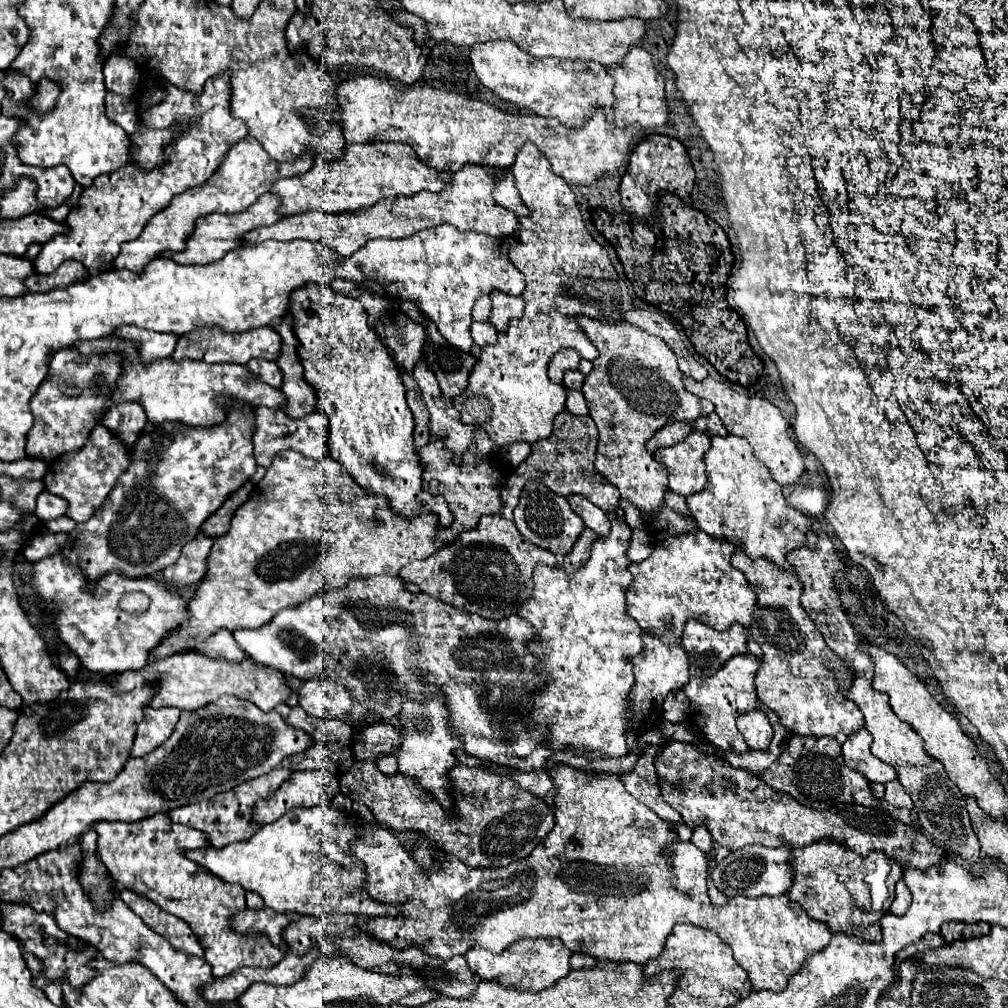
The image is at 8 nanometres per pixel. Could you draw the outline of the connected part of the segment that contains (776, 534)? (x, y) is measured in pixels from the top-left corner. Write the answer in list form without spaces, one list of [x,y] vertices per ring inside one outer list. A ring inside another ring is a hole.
[[[726,435],[712,437],[710,441],[712,447],[704,455],[708,477],[706,487],[686,499],[698,527],[712,537],[724,537],[732,543],[740,543],[752,559],[764,557],[782,569],[792,569],[786,561],[786,553],[798,549],[800,545],[814,545],[818,539],[808,529],[808,517],[786,503],[782,487],[772,479],[768,467],[754,457],[746,439]],[[776,519],[782,521],[780,529],[772,525]]]

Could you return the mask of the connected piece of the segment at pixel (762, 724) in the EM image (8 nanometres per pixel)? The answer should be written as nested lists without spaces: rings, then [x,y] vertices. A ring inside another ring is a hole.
[[[760,709],[740,715],[736,725],[750,749],[766,751],[770,747],[770,741],[774,737],[774,729],[772,729],[768,717]]]

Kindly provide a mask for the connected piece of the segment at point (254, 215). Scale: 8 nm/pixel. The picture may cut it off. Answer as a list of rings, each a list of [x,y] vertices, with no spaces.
[[[266,193],[262,195],[254,205],[250,205],[250,209],[240,211],[240,213],[210,213],[204,215],[200,219],[196,219],[194,223],[194,231],[190,233],[184,251],[176,253],[176,251],[164,251],[162,257],[168,257],[172,261],[178,261],[180,265],[196,265],[196,263],[212,263],[218,261],[220,257],[224,257],[224,253],[232,251],[234,247],[240,245],[240,237],[260,225],[274,225],[274,221],[280,219],[280,215],[276,213],[280,201],[276,195]]]

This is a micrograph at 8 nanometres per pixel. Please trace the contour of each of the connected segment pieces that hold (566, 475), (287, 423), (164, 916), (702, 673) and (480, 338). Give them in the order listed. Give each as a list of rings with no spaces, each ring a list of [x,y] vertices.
[[[558,413],[554,417],[554,431],[550,437],[544,441],[538,441],[532,445],[530,457],[512,473],[512,477],[506,483],[506,489],[502,489],[502,501],[508,507],[518,505],[520,491],[528,481],[540,481],[548,489],[552,489],[558,495],[584,495],[590,499],[594,505],[598,505],[602,511],[618,507],[618,489],[612,483],[606,483],[600,473],[594,469],[594,459],[596,459],[596,425],[594,421],[586,417],[578,417],[572,413]]]
[[[258,407],[256,409],[256,429],[254,429],[254,455],[258,465],[268,467],[272,463],[272,457],[280,451],[294,449],[306,457],[312,457],[316,461],[324,461],[330,455],[328,447],[328,417],[322,411],[316,411],[300,421],[288,419],[280,409],[268,409],[268,407]]]
[[[122,889],[120,895],[122,895],[124,903],[132,911],[136,911],[136,915],[140,915],[142,921],[152,931],[156,931],[158,935],[168,939],[168,943],[172,943],[174,949],[178,949],[182,953],[188,953],[188,955],[204,955],[196,935],[190,931],[190,927],[182,919],[162,911],[156,903],[152,903],[150,899],[134,893],[132,889]]]
[[[692,619],[684,627],[682,645],[690,659],[690,677],[712,677],[730,657],[746,653],[744,627],[734,623],[728,631],[714,631]]]
[[[474,321],[470,331],[472,331],[472,337],[474,337],[474,343],[478,347],[484,347],[484,345],[492,345],[492,323],[490,321],[484,321],[484,323],[478,323]]]

